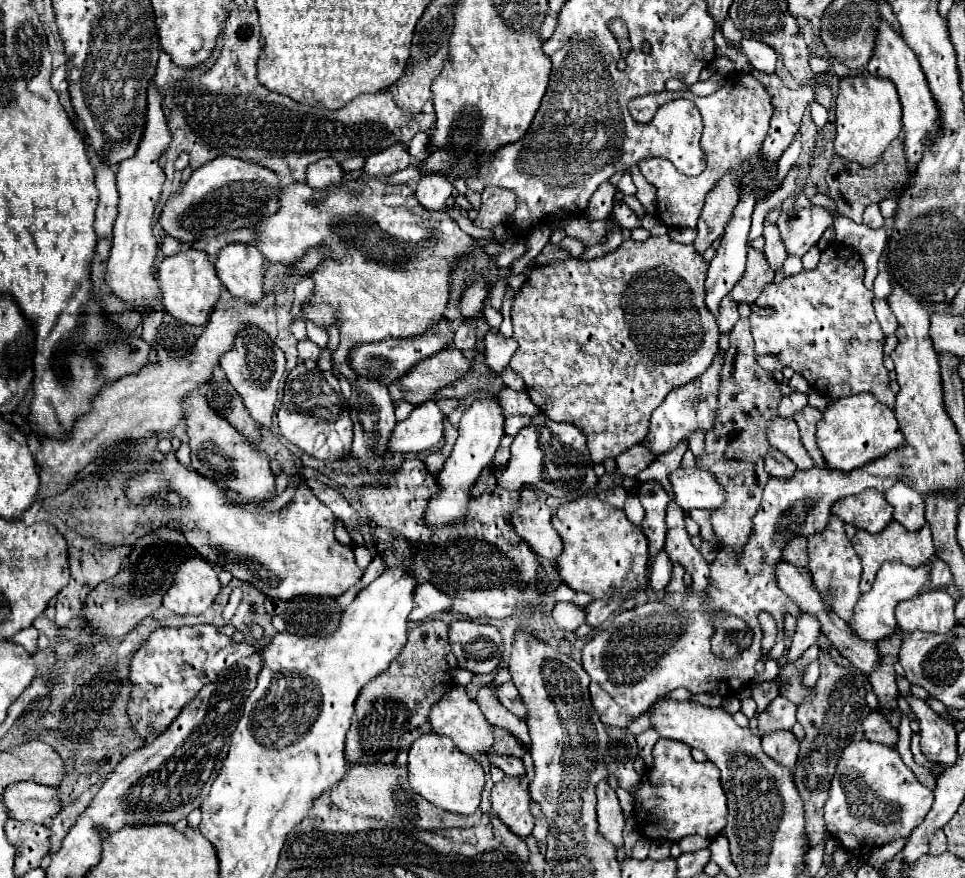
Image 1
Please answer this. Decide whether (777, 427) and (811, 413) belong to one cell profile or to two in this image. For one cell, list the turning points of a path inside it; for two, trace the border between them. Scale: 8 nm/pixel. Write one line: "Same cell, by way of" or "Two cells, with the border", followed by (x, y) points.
Two cells, with the border (793, 417), (799, 428), (802, 446), (804, 446), (804, 448), (808, 451), (810, 458), (812, 458), (812, 460), (814, 461), (815, 467)

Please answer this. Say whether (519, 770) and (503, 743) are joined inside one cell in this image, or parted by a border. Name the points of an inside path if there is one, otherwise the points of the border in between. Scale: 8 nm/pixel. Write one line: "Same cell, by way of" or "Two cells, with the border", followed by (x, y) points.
Two cells, with the border (489, 752), (499, 755), (523, 758)

